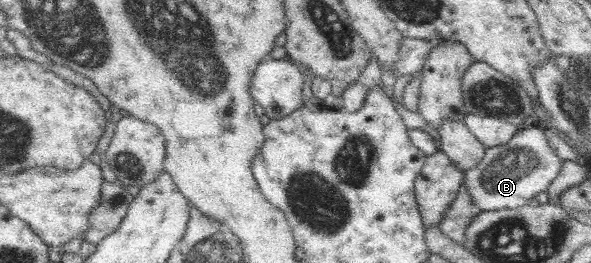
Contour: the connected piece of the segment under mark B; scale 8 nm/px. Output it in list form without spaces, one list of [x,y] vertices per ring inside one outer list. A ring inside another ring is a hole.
[[[534,125],[517,130],[512,136],[512,139],[509,139],[506,143],[491,148],[485,148],[480,161],[474,167],[467,169],[463,173],[462,185],[469,193],[471,203],[481,212],[498,209],[514,209],[518,206],[528,204],[536,193],[547,190],[550,181],[558,175],[562,159],[558,158],[552,151],[552,148],[548,146],[546,134],[543,129],[543,127]]]

